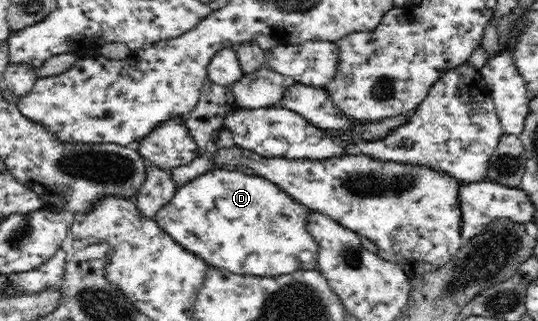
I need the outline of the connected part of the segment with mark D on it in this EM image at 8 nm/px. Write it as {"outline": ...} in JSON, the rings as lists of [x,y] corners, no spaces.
{"outline":[[[216,167],[179,187],[175,196],[159,212],[155,212],[153,218],[177,244],[200,256],[210,266],[227,269],[233,274],[281,276],[301,269],[316,269],[318,242],[307,230],[307,214],[310,211],[270,180],[244,174],[231,167]]]}

